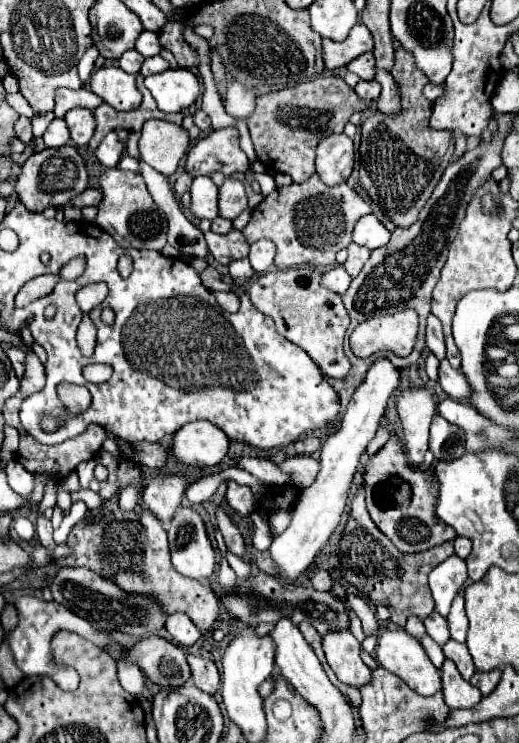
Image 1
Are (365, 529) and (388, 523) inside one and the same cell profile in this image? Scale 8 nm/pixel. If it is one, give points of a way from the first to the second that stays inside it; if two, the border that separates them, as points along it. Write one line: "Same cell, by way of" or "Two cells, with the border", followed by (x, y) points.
Two cells, with the border (364, 489), (367, 511), (373, 523), (378, 527), (378, 530), (383, 535), (386, 535), (401, 553), (414, 554)

